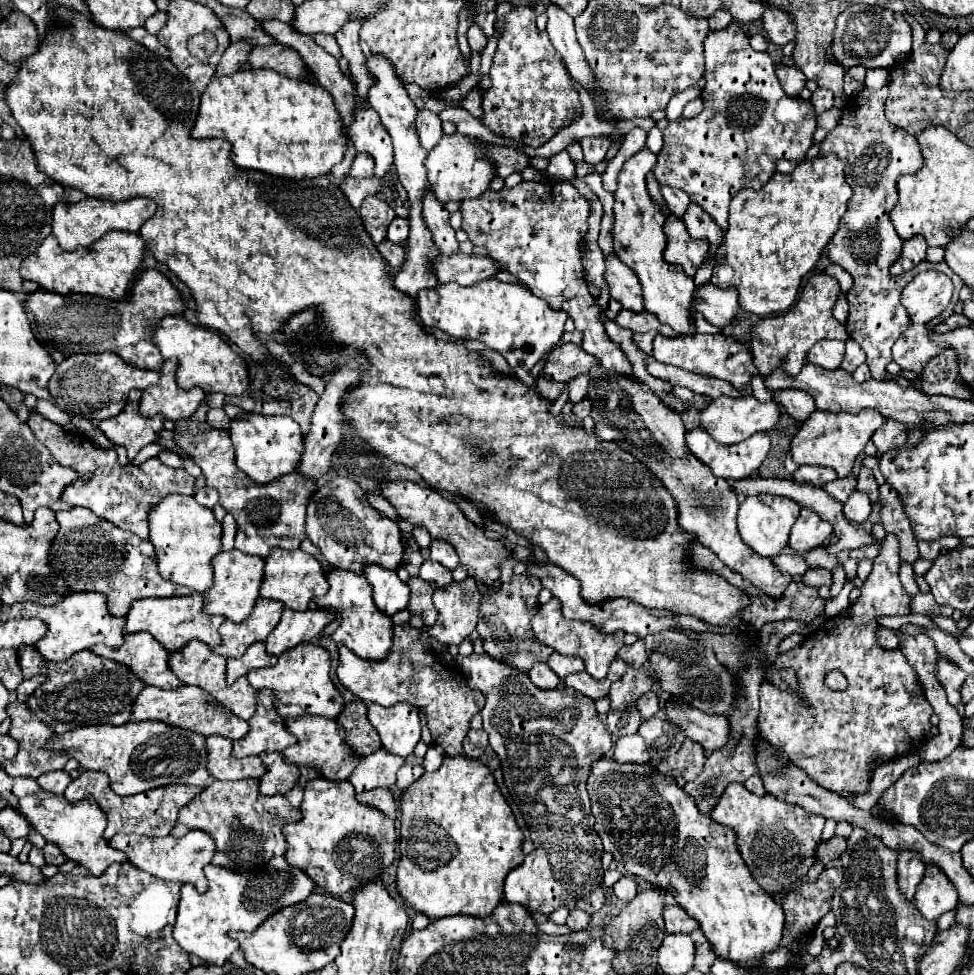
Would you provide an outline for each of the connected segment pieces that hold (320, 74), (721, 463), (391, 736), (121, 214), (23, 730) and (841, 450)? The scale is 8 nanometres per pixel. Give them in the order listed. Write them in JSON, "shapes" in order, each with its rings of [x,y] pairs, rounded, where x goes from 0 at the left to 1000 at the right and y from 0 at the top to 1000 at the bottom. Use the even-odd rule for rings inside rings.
{"shapes":[[[[271,22],[269,28],[271,28],[273,34],[279,36],[285,44],[290,44],[290,46],[294,46],[294,48],[298,48],[298,50],[302,50],[302,52],[308,54],[308,58],[312,61],[312,65],[316,67],[316,71],[326,79],[326,85],[329,85],[333,91],[337,91],[337,93],[341,95],[343,106],[345,106],[345,112],[349,114],[351,126],[353,126],[353,130],[355,130],[355,128],[361,124],[363,89],[361,89],[361,85],[351,77],[351,73],[349,73],[349,69],[347,69],[347,65],[345,65],[345,58],[341,58],[341,56],[335,54],[329,46],[324,46],[324,42],[322,42],[318,36],[310,36],[310,34],[306,34],[304,30],[300,30],[300,26],[294,26],[294,24],[290,24],[290,22]]],[[[715,438],[710,442],[704,444],[704,456],[706,461],[721,473],[725,475],[733,487],[737,489],[745,489],[747,493],[758,493],[758,491],[766,491],[774,481],[780,479],[780,475],[784,473],[784,469],[789,467],[789,461],[791,461],[791,448],[786,444],[774,444],[772,448],[768,448],[766,452],[760,452],[760,454],[754,454],[754,456],[741,456],[741,454],[735,454],[727,444],[725,440],[721,438]]],[[[409,721],[405,725],[378,723],[378,737],[390,754],[392,766],[411,776],[419,776],[431,760],[431,735],[429,727],[421,721]]],[[[88,202],[80,208],[60,208],[55,210],[55,225],[53,225],[53,241],[60,245],[62,253],[68,257],[76,257],[78,253],[92,253],[101,247],[107,239],[123,235],[123,237],[142,237],[148,227],[152,227],[160,218],[160,208],[156,204],[140,202],[129,206],[113,206],[113,204],[99,204]]],[[[14,719],[8,723],[8,735],[12,737],[12,744],[10,744],[10,754],[18,760],[21,768],[18,768],[18,774],[14,776],[14,781],[6,781],[2,785],[2,789],[12,795],[12,797],[18,797],[18,795],[29,795],[33,799],[41,797],[43,793],[47,791],[57,791],[57,789],[66,789],[68,781],[72,778],[70,772],[60,772],[60,770],[51,770],[47,768],[47,744],[43,744],[43,739],[39,739],[39,735],[35,735],[29,727],[27,727],[27,721],[25,719]]],[[[885,419],[885,424],[852,424],[852,422],[836,422],[832,430],[823,434],[819,444],[815,446],[811,454],[811,467],[813,473],[819,477],[844,477],[854,479],[860,489],[869,489],[877,477],[877,471],[881,465],[889,458],[897,442],[908,434],[910,430],[903,424],[897,424],[897,419]]]]}

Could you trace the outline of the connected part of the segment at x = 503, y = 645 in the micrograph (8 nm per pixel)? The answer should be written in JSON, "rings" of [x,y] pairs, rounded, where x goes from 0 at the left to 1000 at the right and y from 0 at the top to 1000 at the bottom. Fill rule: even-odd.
{"rings":[[[526,577],[517,579],[513,598],[515,602],[511,606],[503,606],[501,600],[491,596],[495,616],[493,616],[493,639],[489,645],[493,653],[497,653],[497,668],[501,672],[530,686],[544,688],[548,680],[563,678],[563,674],[569,670],[569,666],[565,666],[563,662],[556,662],[548,653],[544,643],[544,635],[552,627],[552,608],[556,606],[556,598],[552,596],[552,592],[546,592],[546,590],[530,590],[526,586]]]}

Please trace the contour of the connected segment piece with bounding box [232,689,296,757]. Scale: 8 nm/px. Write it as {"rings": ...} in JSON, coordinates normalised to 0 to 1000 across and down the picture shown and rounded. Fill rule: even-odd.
{"rings":[[[269,707],[265,711],[265,723],[261,735],[255,739],[257,750],[253,756],[240,760],[240,776],[257,776],[267,774],[269,770],[292,770],[294,766],[302,764],[302,754],[294,748],[290,735],[281,727],[281,711],[277,707]]]}

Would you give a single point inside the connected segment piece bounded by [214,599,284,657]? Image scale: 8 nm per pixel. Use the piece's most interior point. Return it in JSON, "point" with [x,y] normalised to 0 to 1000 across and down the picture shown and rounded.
{"point":[242,655]}

